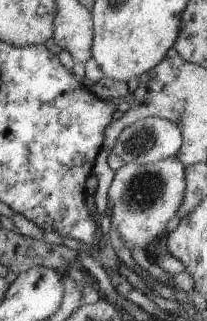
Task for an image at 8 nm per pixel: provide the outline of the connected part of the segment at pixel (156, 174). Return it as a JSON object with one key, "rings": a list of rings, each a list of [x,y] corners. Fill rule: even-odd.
{"rings":[[[172,156],[149,164],[124,164],[115,171],[112,183],[107,193],[107,207],[112,208],[111,225],[118,229],[118,235],[124,240],[125,246],[131,251],[134,247],[145,247],[166,236],[168,221],[177,215],[178,209],[185,198],[185,165]]]}

